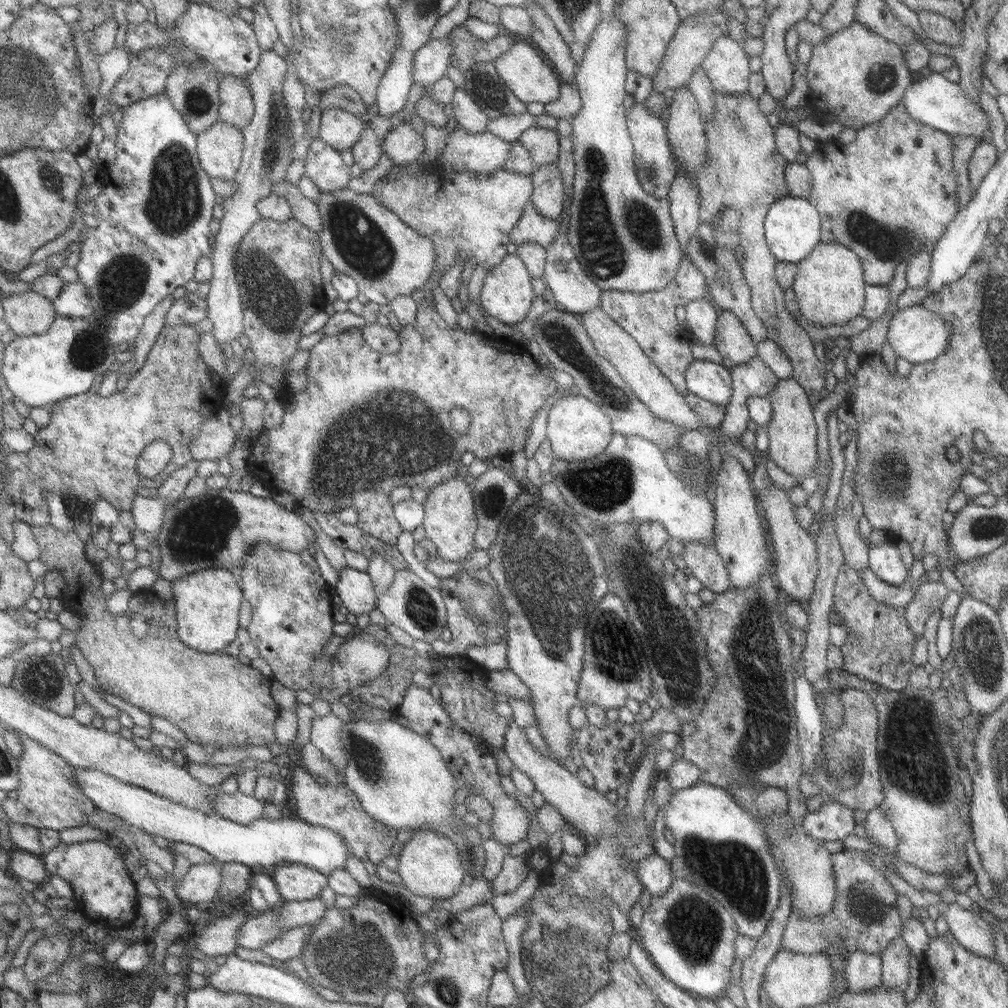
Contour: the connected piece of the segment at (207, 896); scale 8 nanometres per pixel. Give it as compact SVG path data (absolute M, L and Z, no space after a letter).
M221 861L191 865L189 871L175 886L175 891L184 905L215 902L223 882L224 863Z

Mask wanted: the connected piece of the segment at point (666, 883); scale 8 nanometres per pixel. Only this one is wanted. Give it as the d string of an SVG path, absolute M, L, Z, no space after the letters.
M651 854L643 858L639 863L634 864L636 876L651 898L665 895L672 882L670 862L666 862L658 855Z

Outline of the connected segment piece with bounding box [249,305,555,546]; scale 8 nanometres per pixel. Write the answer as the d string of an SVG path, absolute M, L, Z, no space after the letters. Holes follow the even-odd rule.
M421 305L418 307L416 322L412 326L403 327L398 333L401 342L401 349L397 354L384 354L373 349L368 341L365 340L364 333L361 329L351 328L342 334L324 337L319 344L315 345L310 351L309 362L305 368L308 375L308 384L306 388L300 392L292 392L292 394L284 393L282 397L284 416L282 422L273 429L264 429L259 438L252 443L251 472L255 477L261 474L273 475L273 482L279 490L289 492L291 496L297 498L300 504L305 508L309 508L315 513L315 510L323 510L323 512L337 512L341 508L354 508L358 512L357 524L364 530L365 534L370 534L380 541L386 542L388 545L396 545L399 535L404 531L397 521L394 506L391 503L391 494L393 488L400 486L410 486L411 488L420 488L427 492L431 492L433 488L437 488L439 484L445 483L447 480L458 477L457 468L461 465L461 456L465 452L471 452L475 459L485 460L495 456L499 456L508 460L509 455L524 450L525 443L529 437L531 420L539 411L543 402L549 396L555 396L555 384L549 377L543 377L538 370L537 362L527 354L526 347L511 338L495 337L495 344L501 344L501 348L505 348L505 352L499 352L495 348L491 348L485 340L477 338L475 334L471 334L471 330L463 330L459 326L454 325L452 328L449 324L445 324L445 320L441 320L441 316L437 313L435 306ZM455 408L465 408L469 412L469 432L467 434L459 434L457 430L453 430L451 426L451 412Z

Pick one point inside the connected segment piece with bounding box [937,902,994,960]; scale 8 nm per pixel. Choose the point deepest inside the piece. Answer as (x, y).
(972, 931)

